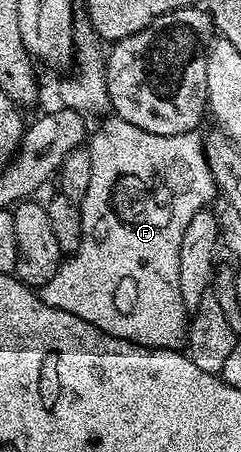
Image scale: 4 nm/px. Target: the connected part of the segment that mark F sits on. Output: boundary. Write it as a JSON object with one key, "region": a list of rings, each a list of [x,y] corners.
{"region":[[[109,117],[98,128],[93,128],[88,139],[88,150],[92,157],[92,181],[88,184],[88,193],[82,198],[82,243],[77,251],[73,252],[58,268],[56,277],[48,281],[40,294],[42,299],[50,307],[62,309],[64,313],[70,313],[88,321],[88,325],[96,325],[104,333],[112,337],[120,337],[124,341],[138,343],[141,347],[169,347],[178,349],[183,346],[188,326],[188,308],[184,305],[184,297],[180,297],[180,241],[184,237],[184,229],[188,229],[188,221],[196,217],[198,211],[207,210],[209,201],[216,195],[212,169],[206,160],[206,148],[204,139],[198,131],[189,131],[179,135],[157,135],[148,133],[144,129],[136,129],[136,125],[128,125],[128,121],[117,117]]]}

